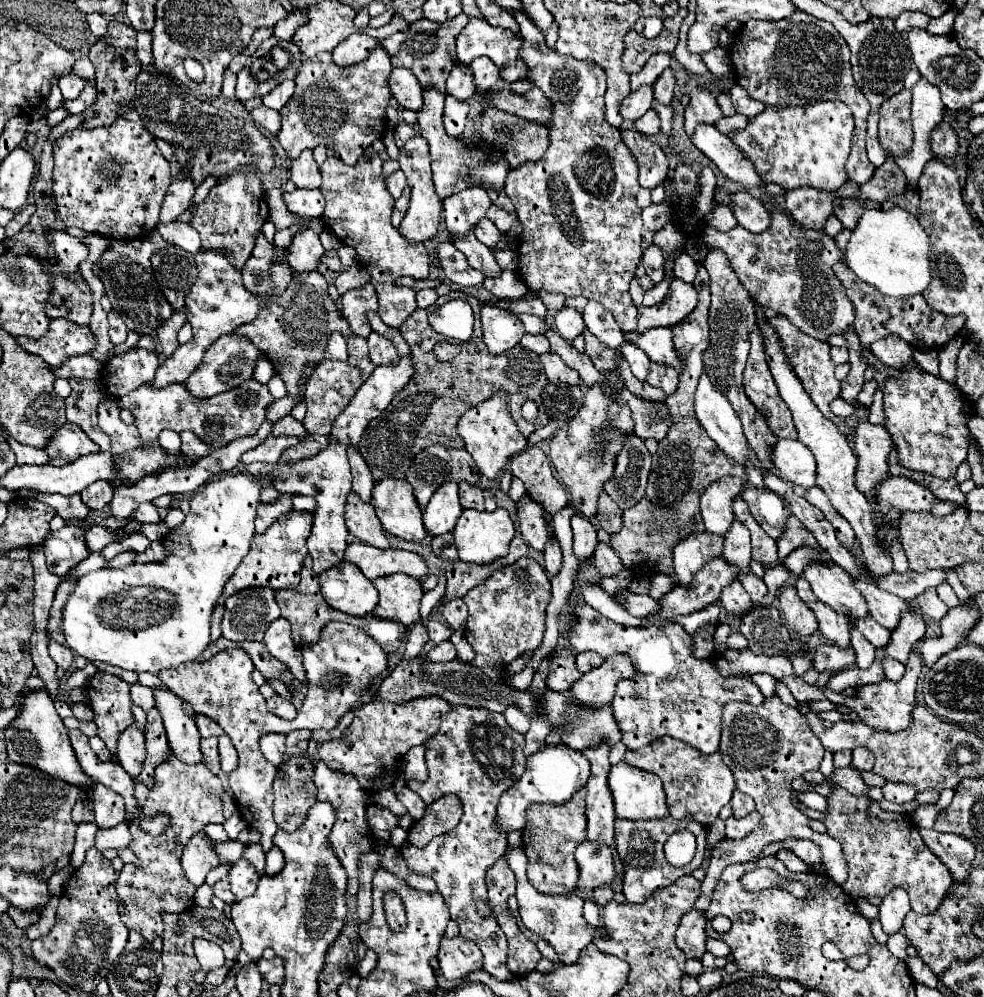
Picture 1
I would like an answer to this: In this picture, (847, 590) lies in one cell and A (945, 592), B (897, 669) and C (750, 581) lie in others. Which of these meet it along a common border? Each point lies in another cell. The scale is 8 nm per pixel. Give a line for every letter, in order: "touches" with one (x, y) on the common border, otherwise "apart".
A: apart
B: apart
C: apart

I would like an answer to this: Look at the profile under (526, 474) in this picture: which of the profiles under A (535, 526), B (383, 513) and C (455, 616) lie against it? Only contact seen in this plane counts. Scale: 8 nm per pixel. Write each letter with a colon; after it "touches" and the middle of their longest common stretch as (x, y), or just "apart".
A: touches (537, 502)
B: apart
C: apart

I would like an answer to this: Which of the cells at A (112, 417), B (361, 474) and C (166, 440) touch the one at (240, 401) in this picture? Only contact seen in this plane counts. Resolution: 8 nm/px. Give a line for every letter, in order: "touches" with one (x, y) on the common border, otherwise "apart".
A: touches (138, 433)
B: apart
C: touches (166, 428)

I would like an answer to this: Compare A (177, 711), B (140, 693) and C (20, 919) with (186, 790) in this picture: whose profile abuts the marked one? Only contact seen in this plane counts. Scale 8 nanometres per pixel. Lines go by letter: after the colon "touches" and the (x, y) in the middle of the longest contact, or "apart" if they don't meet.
A: touches (184, 762)
B: apart
C: apart

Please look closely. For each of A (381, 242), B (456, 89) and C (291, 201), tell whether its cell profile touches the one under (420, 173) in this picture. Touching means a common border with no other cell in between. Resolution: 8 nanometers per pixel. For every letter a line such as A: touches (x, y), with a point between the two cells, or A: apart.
A: touches (406, 239)
B: apart
C: apart

